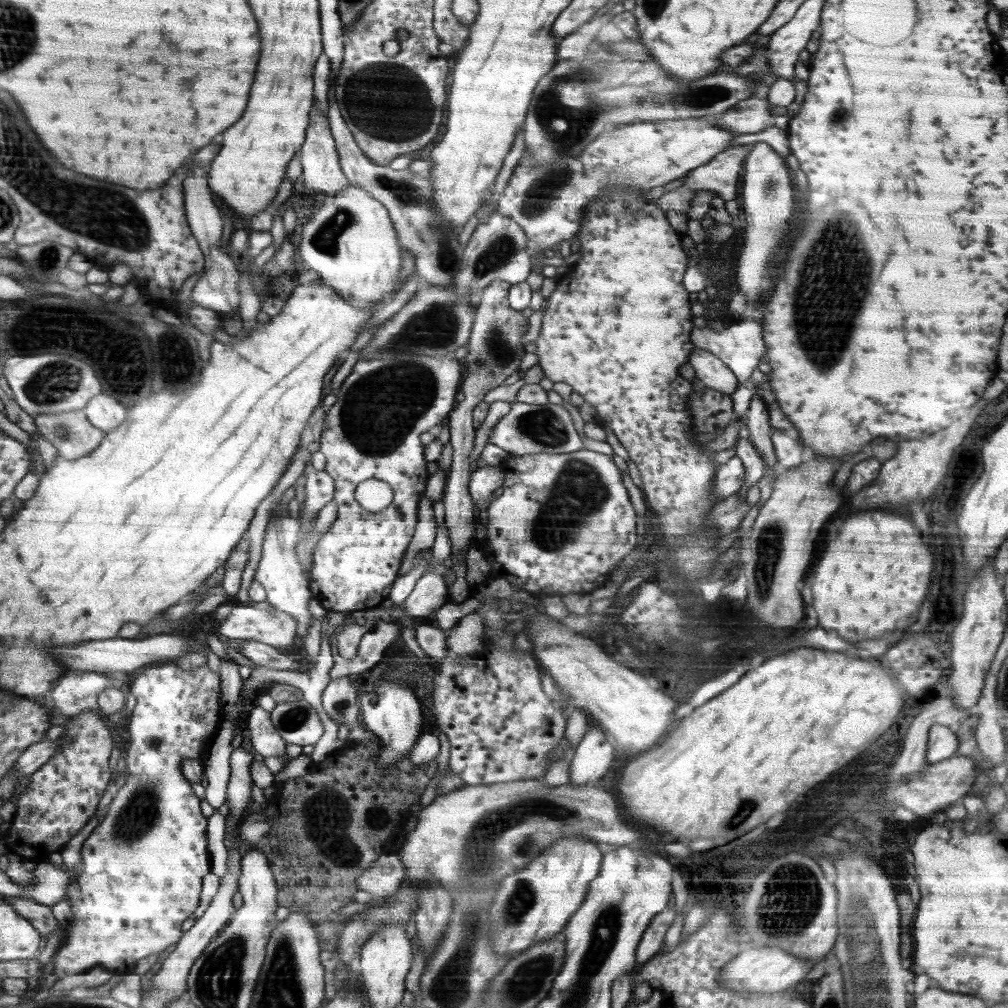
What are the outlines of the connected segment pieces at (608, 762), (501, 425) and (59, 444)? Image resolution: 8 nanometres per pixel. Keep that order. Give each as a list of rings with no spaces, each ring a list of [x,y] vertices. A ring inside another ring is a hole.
[[[591,722],[589,726],[570,761],[570,785],[582,786],[590,780],[598,780],[614,764],[614,748],[612,744],[604,744],[606,738],[602,728],[596,728],[596,724]]]
[[[512,402],[510,412],[503,416],[490,433],[489,443],[500,446],[507,453],[568,454],[584,448],[582,439],[574,429],[568,410],[562,404],[526,404]]]
[[[83,410],[38,414],[34,420],[37,430],[58,449],[59,456],[70,461],[88,456],[106,435],[90,424]]]

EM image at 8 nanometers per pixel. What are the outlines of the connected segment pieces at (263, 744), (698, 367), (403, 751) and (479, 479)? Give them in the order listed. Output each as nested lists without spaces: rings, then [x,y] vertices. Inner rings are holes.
[[[258,706],[246,716],[246,727],[249,729],[250,744],[259,758],[279,756],[285,759],[287,743],[274,728],[269,712]]]
[[[696,347],[689,354],[689,363],[695,370],[696,379],[702,380],[704,386],[723,392],[730,398],[740,383],[730,367],[710,351]]]
[[[384,682],[368,694],[359,694],[362,726],[371,730],[381,740],[380,752],[377,756],[379,768],[397,767],[396,762],[400,758],[409,756],[410,749],[416,743],[422,730],[422,712],[420,712],[422,706],[418,698],[410,692],[408,687],[394,682]]]
[[[501,466],[478,468],[470,476],[468,491],[476,507],[476,513],[488,509],[494,492],[505,484],[505,475]]]

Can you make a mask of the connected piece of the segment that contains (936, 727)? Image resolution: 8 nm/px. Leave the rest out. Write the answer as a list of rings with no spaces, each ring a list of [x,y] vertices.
[[[934,723],[927,739],[927,764],[931,765],[955,754],[959,740],[955,728]]]

